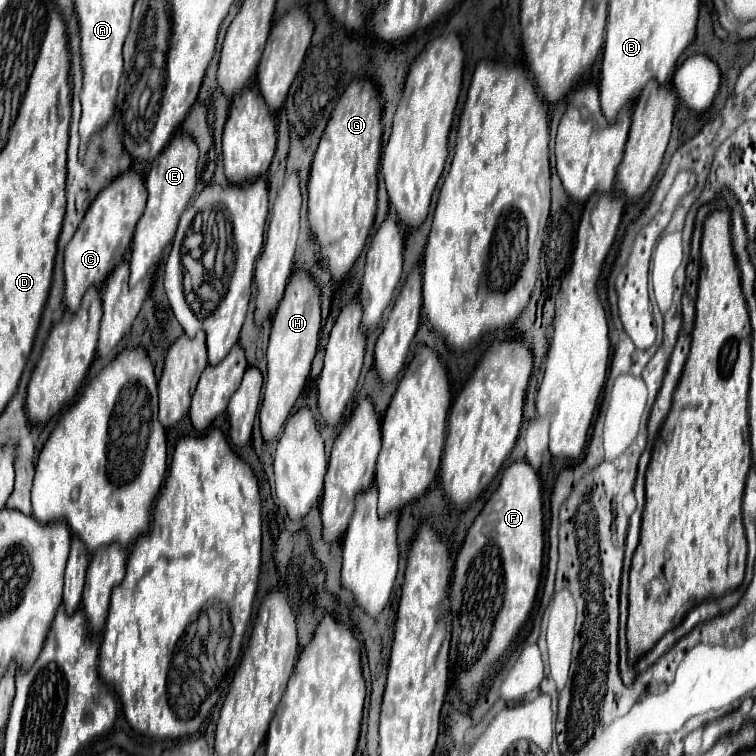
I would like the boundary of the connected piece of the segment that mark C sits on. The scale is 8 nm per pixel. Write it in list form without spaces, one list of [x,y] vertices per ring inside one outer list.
[[[127,171],[107,185],[91,203],[85,219],[81,221],[73,241],[65,249],[65,305],[75,313],[89,287],[99,287],[107,275],[119,265],[121,257],[131,245],[135,225],[145,211],[145,183],[135,171]]]

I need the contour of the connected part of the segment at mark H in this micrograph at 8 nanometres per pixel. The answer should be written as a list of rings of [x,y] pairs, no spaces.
[[[293,273],[293,281],[289,281],[289,293],[285,293],[285,301],[281,301],[281,309],[277,309],[277,317],[273,317],[271,321],[271,337],[267,347],[267,385],[259,411],[261,435],[265,443],[271,443],[281,433],[297,397],[305,387],[305,381],[311,371],[311,361],[315,357],[319,343],[319,329],[321,329],[319,291],[315,289],[307,273]]]

